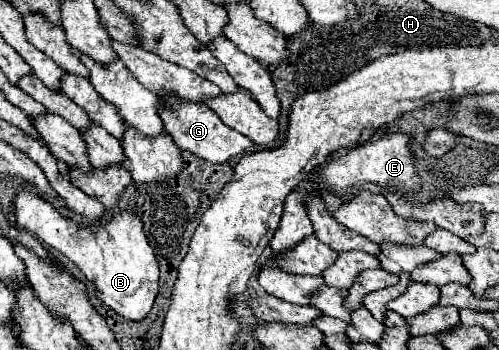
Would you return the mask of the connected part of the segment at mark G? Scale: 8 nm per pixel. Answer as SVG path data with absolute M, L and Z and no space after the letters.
M173 96L163 98L163 102L165 102L165 106L161 110L163 124L165 124L167 132L171 134L171 138L175 140L175 144L181 150L193 152L195 156L199 156L203 160L209 160L211 164L221 164L221 162L231 160L237 154L249 152L255 146L243 134L231 130L229 126L223 126L223 122L219 122L219 118L213 114L213 110L209 110L205 104L203 106L197 106L197 104L191 104L191 102L189 104L181 104Z

